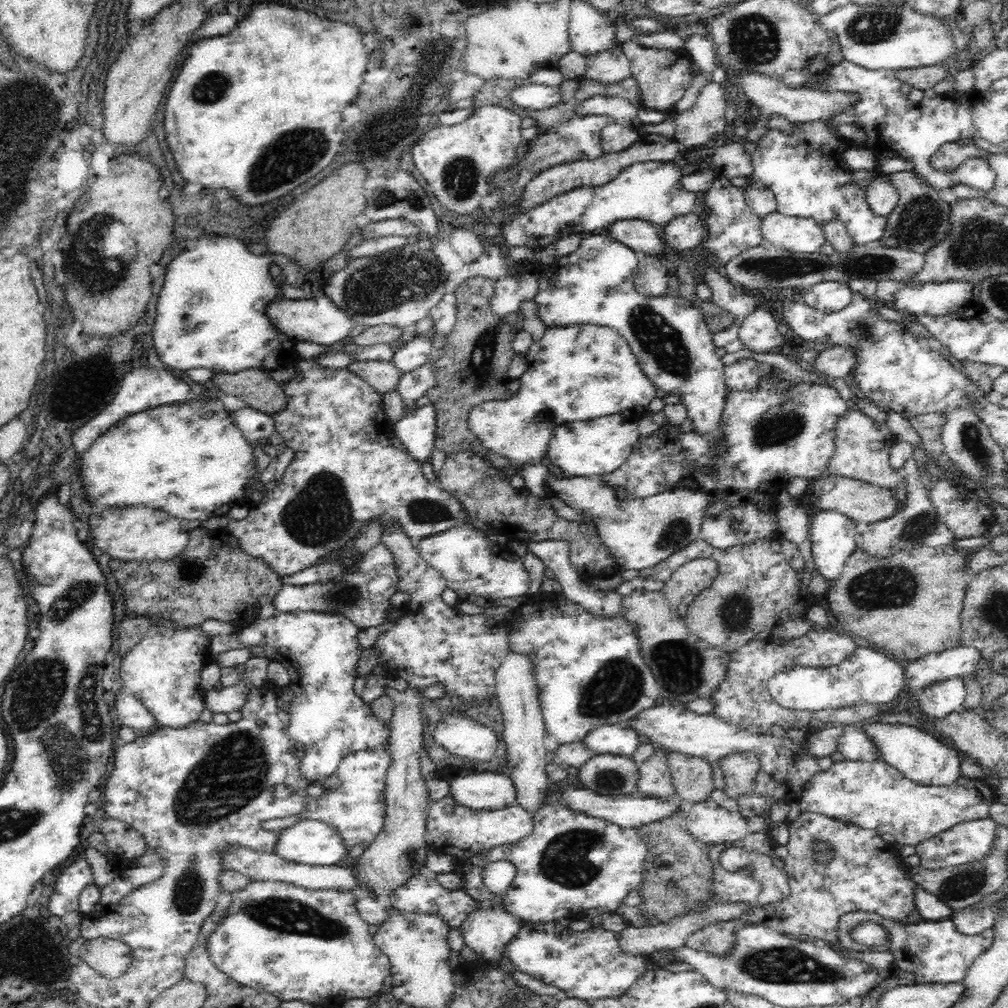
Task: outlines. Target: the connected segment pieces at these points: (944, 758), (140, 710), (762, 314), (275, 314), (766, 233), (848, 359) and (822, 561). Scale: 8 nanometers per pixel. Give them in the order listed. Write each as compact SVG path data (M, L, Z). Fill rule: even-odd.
M868 724L862 726L866 733L876 741L876 747L882 753L882 760L900 770L904 777L915 783L925 785L950 786L962 778L962 752L938 740L930 732L912 726L896 726L895 724Z
M122 690L116 696L116 714L123 726L137 730L140 734L150 734L160 728L152 711L140 699Z
M756 305L744 316L738 336L744 348L754 354L778 351L784 343L784 336L776 326L778 320L774 318L774 314Z
M319 290L310 300L289 301L281 297L276 298L276 302L268 308L268 316L272 318L276 330L286 333L296 341L314 342L326 346L344 340L354 326L352 319Z
M778 212L761 217L761 231L765 242L793 253L820 253L825 243L823 226L813 218L786 217Z
M832 345L818 353L811 362L825 378L845 379L850 377L858 364L858 351L850 345Z
M818 511L812 515L807 541L811 546L818 572L826 579L835 579L843 571L846 560L855 553L858 546L857 522L840 511Z

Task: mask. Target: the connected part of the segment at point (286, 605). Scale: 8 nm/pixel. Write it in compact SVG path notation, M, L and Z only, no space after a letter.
M380 541L374 548L359 556L356 573L344 576L344 580L332 584L310 584L294 586L284 584L272 603L280 612L301 611L340 611L352 619L360 629L384 624L388 614L397 607L392 606L392 596L400 591L399 566L395 554L384 542Z

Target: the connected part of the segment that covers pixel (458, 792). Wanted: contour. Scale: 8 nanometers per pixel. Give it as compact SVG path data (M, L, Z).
M477 772L454 776L450 795L472 809L496 810L517 804L517 790L509 774Z

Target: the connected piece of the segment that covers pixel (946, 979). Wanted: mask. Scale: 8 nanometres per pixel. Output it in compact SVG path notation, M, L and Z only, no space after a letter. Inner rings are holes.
M856 912L846 914L839 923L839 936L843 947L858 952L890 952L894 961L902 970L908 969L916 975L920 983L940 983L947 985L966 978L970 966L981 958L991 947L994 941L994 931L990 928L983 930L980 934L962 934L956 929L953 920L942 920L939 922L922 920L918 923L907 923L898 925L876 914L864 914ZM865 923L880 924L888 934L888 942L882 946L867 946L853 938L852 930Z

